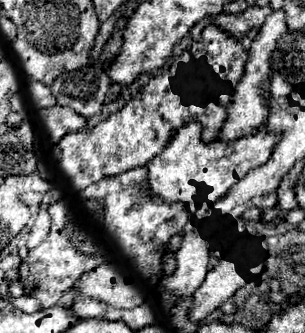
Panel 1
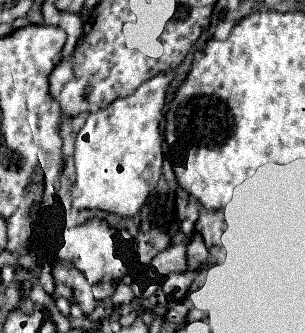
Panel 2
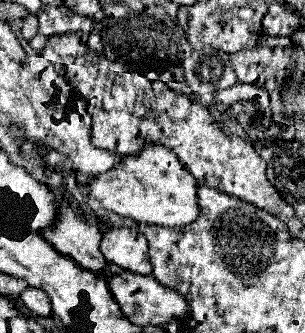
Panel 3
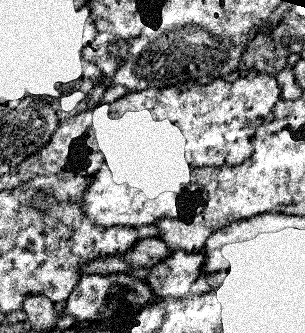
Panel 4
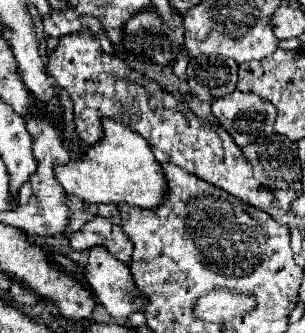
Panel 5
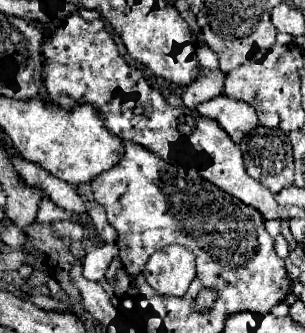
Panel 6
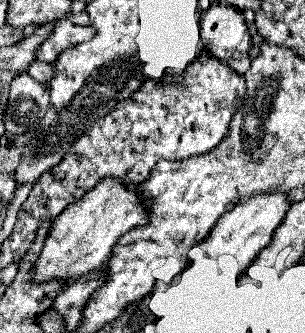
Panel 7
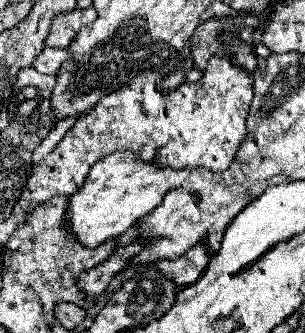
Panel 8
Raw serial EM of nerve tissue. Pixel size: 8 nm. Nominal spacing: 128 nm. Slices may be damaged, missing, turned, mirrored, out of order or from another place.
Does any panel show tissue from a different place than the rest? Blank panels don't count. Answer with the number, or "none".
2

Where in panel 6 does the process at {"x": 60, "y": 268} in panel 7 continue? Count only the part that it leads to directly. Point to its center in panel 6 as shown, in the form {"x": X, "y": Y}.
{"x": 75, "y": 147}

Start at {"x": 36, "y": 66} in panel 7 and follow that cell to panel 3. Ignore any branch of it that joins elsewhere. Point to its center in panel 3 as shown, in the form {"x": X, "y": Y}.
{"x": 206, "y": 71}

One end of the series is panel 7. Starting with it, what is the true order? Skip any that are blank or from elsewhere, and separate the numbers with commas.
7, 8, 4, 3, 5, 1, 6

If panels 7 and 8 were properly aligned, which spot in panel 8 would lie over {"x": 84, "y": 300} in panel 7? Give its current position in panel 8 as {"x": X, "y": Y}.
{"x": 79, "y": 288}

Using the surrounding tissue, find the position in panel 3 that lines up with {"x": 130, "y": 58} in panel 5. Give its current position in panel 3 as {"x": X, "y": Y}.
{"x": 118, "y": 54}

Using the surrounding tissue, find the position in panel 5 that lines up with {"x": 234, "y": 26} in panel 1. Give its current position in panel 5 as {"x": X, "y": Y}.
{"x": 62, "y": 21}

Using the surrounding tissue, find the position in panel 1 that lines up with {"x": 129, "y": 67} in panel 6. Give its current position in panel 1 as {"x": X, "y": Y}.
{"x": 161, "y": 76}

